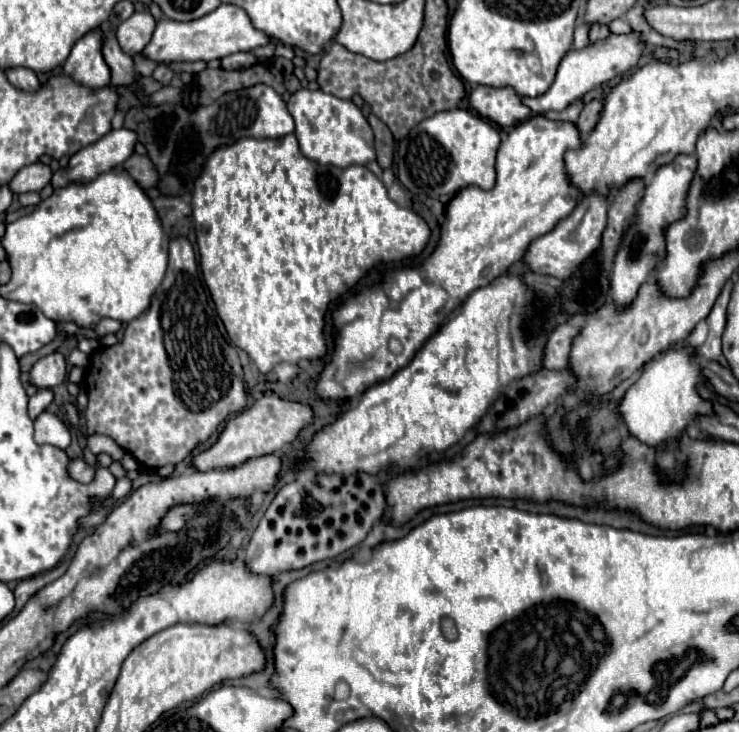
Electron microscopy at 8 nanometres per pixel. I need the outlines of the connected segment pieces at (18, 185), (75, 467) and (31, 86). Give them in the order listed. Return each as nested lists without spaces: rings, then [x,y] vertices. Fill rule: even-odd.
[[[32,163],[28,167],[22,167],[14,179],[8,183],[8,187],[14,193],[26,193],[26,191],[40,191],[44,185],[48,185],[52,179],[52,169],[44,163]]]
[[[72,459],[70,463],[68,463],[68,475],[70,475],[70,479],[74,479],[74,481],[78,481],[78,483],[90,483],[92,481],[92,477],[94,477],[94,469],[92,467],[88,467],[86,463],[84,463],[84,459]]]
[[[24,67],[8,69],[8,71],[6,71],[6,77],[8,77],[8,81],[10,81],[16,89],[22,89],[22,91],[28,91],[28,93],[40,89],[40,81],[38,81],[36,73],[30,71],[30,69],[24,69]]]

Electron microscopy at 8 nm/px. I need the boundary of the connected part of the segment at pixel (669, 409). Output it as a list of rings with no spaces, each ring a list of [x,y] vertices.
[[[688,347],[664,351],[660,359],[646,363],[642,367],[642,375],[630,385],[622,403],[618,405],[618,413],[624,417],[628,433],[652,447],[674,439],[684,431],[688,421],[698,415],[698,411],[706,411],[706,403],[698,399],[698,383],[702,383],[700,367],[692,361],[692,351]]]

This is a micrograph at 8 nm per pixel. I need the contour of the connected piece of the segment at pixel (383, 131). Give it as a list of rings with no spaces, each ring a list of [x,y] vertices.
[[[370,115],[368,117],[370,121],[370,127],[374,129],[374,137],[376,137],[376,161],[380,167],[390,167],[392,165],[392,159],[394,159],[394,137],[390,133],[390,129],[376,117],[376,115]]]

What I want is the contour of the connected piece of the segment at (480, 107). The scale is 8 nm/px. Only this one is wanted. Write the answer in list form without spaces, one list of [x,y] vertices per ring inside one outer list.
[[[480,85],[470,93],[470,105],[478,115],[500,127],[512,127],[530,117],[530,109],[512,87]]]

